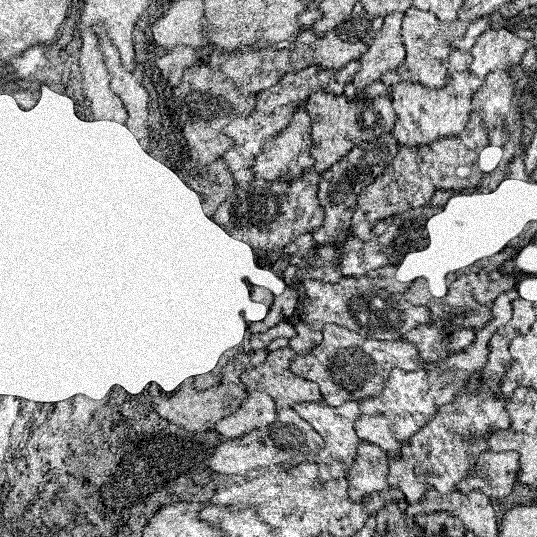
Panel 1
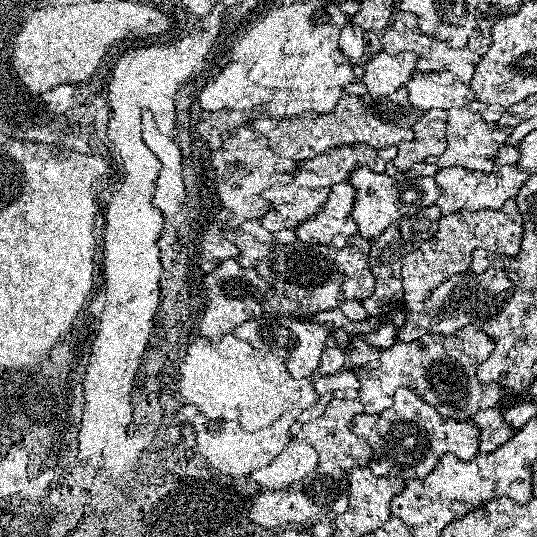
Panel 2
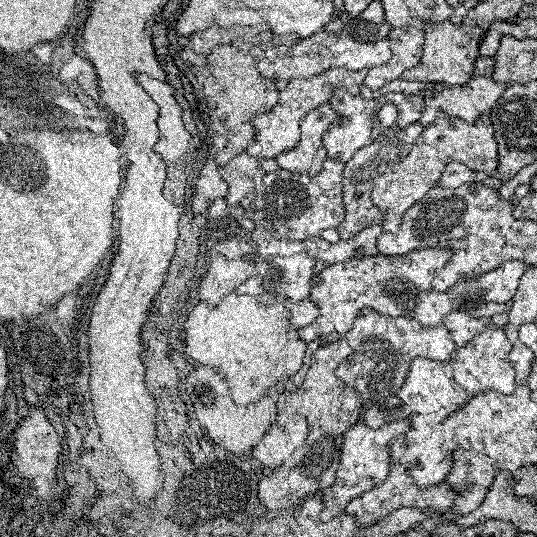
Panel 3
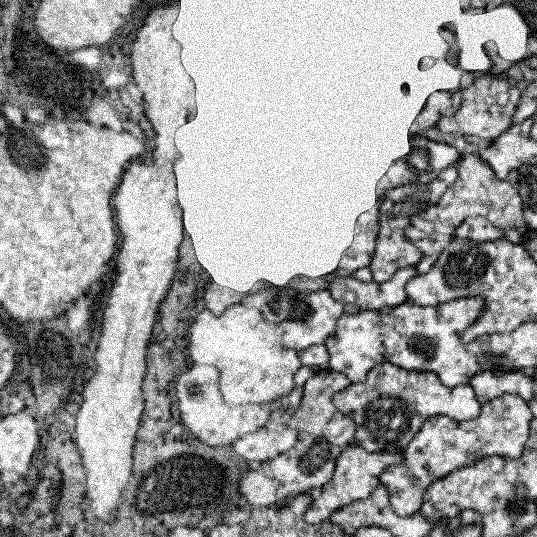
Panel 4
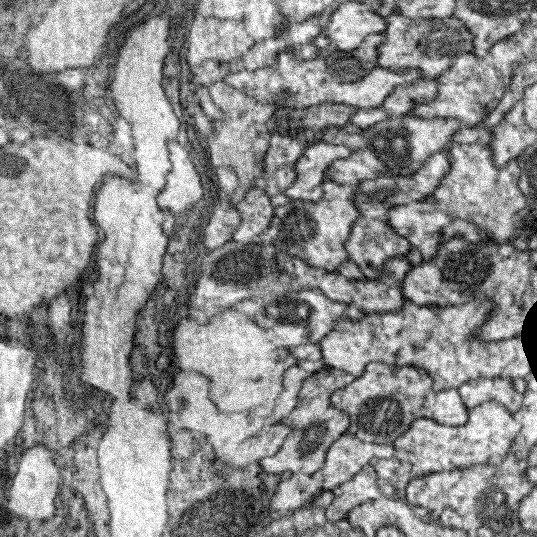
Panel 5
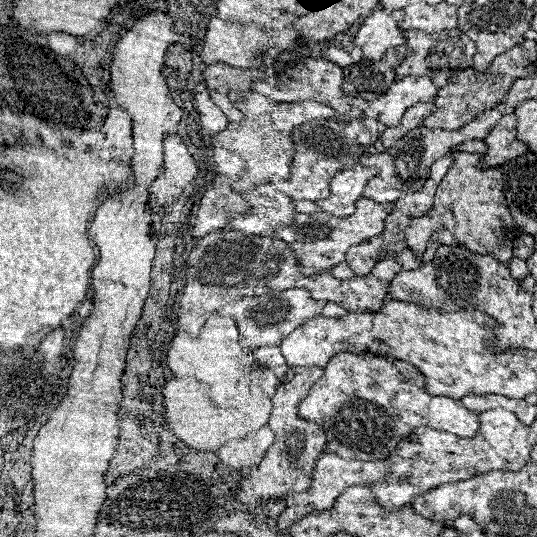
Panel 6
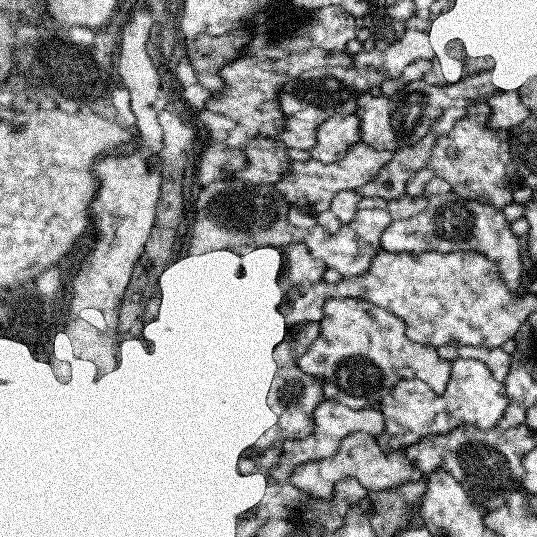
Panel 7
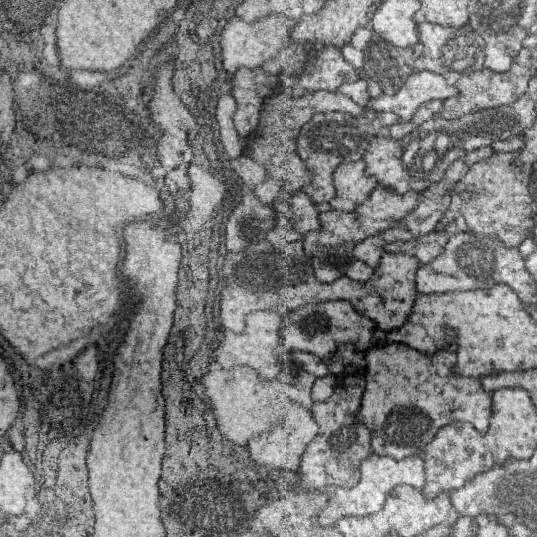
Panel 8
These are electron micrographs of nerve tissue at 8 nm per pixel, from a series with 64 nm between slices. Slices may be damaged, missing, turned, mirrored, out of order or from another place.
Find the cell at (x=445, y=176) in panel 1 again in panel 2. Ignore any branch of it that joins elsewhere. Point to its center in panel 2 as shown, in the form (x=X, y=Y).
(x=449, y=252)

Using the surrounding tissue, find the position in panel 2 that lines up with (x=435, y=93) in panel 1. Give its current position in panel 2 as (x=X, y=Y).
(x=475, y=177)

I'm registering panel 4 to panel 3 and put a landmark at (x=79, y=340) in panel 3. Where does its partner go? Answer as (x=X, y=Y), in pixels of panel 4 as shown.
(x=88, y=342)

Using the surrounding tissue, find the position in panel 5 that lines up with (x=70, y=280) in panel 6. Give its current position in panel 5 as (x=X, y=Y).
(x=73, y=253)

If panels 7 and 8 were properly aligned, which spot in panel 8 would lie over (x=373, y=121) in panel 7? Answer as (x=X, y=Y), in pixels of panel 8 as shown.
(x=384, y=166)

